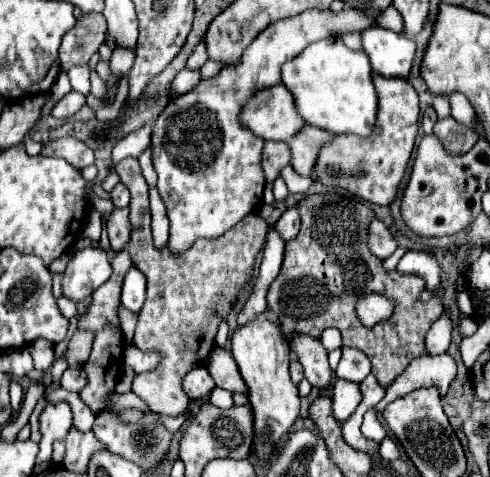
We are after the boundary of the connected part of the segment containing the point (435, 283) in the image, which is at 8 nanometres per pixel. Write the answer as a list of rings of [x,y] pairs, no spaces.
[[[409,250],[399,266],[399,272],[409,272],[415,276],[421,276],[425,280],[425,288],[427,292],[435,294],[441,286],[441,266],[437,262],[437,256],[433,252],[425,252],[425,250]]]

